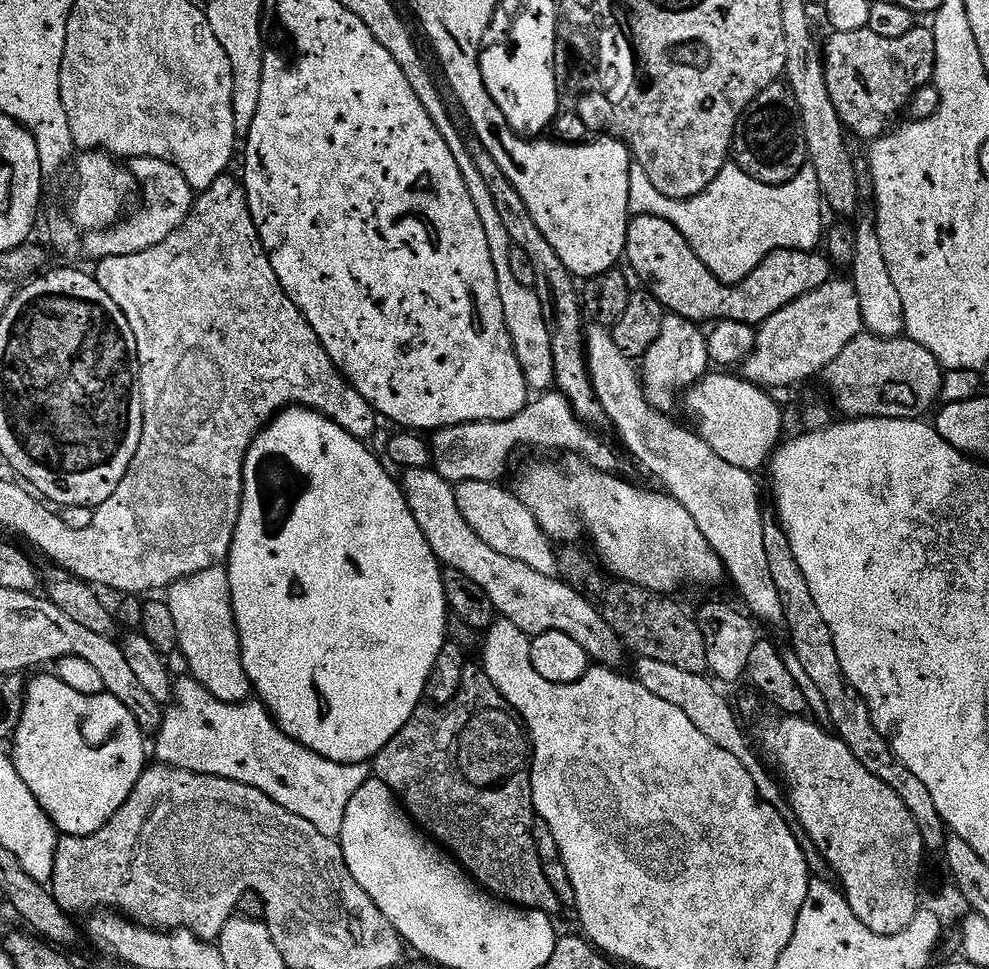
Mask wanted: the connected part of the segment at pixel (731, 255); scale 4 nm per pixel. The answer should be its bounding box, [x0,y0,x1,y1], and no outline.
[629,162,826,284]

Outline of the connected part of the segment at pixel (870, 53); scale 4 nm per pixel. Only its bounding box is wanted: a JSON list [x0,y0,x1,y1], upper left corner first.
[822,26,936,142]

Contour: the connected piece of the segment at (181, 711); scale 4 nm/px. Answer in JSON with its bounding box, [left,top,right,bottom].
[154,678,373,838]

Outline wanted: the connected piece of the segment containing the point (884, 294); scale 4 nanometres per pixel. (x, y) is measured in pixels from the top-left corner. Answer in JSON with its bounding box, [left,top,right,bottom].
[850,219,905,340]

